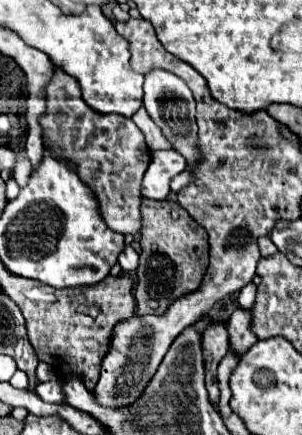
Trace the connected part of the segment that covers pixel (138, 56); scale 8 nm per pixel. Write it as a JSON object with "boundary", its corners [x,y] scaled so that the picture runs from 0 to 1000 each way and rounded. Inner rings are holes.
{"boundary":[[[430,44],[424,53],[384,53],[384,71],[424,94],[424,113],[437,122],[430,154],[450,168],[483,172],[503,159],[543,159],[576,172],[596,172],[596,182],[609,182],[609,191],[636,209],[689,205],[682,182],[649,159],[583,136],[536,108],[510,62],[483,44]]]}

